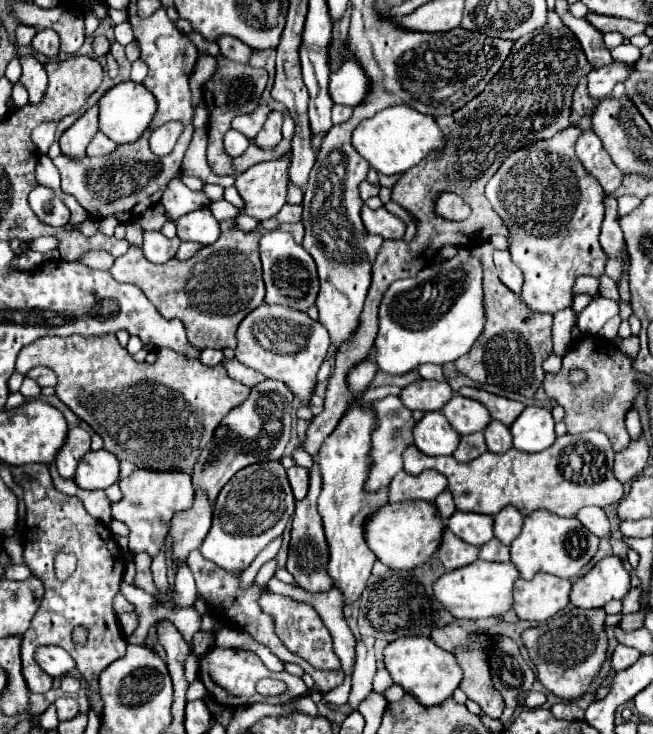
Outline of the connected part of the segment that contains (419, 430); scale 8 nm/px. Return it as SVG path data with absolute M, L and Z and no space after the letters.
M426 412L414 426L414 446L428 456L448 456L456 450L460 436L442 412Z

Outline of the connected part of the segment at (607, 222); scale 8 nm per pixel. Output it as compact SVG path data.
M606 196L604 198L604 206L606 206L606 216L604 216L604 224L602 224L602 248L606 250L606 254L616 254L622 244L622 230L618 226L618 208L616 208L616 198L614 196Z

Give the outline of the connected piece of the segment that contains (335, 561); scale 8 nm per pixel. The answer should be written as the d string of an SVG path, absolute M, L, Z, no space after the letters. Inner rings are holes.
M352 406L318 452L320 472L322 472L322 494L318 498L318 512L322 516L326 542L330 548L328 576L332 578L334 588L342 592L344 604L354 604L362 596L372 572L372 564L376 562L376 556L364 544L362 526L376 508L388 502L386 488L382 488L378 494L364 492L364 482L370 470L368 452L370 452L370 434L374 430L374 424L376 422L370 410Z

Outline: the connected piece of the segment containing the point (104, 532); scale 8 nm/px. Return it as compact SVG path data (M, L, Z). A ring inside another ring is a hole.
M26 464L8 468L12 472L14 482L22 486L26 502L26 528L30 532L30 544L24 548L24 560L32 574L42 578L46 588L40 610L34 614L32 626L24 632L22 674L26 686L34 694L48 692L52 676L48 676L36 666L34 650L38 646L60 646L74 658L78 672L86 678L86 688L88 684L96 688L92 700L96 712L100 712L103 702L98 694L98 674L114 660L124 656L128 646L126 638L118 630L118 620L112 610L112 598L118 594L124 574L124 554L120 552L112 532L84 510L80 498L66 496L56 490L46 464ZM58 552L74 554L78 558L76 572L64 582L56 580L54 576L54 558ZM76 628L84 628L88 632L88 640L84 644L76 644L72 640L72 632Z

